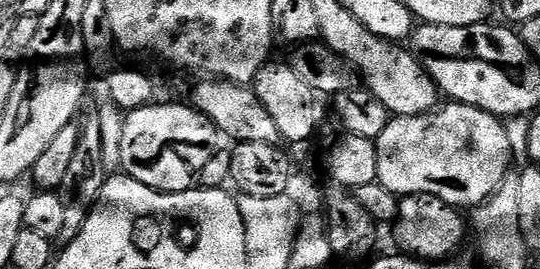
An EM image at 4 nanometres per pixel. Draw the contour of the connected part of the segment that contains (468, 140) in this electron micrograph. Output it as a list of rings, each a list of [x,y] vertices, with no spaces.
[[[446,103],[419,117],[391,116],[376,144],[378,184],[388,187],[400,199],[432,195],[462,211],[486,203],[506,184],[506,172],[512,168],[505,124],[471,105]]]

